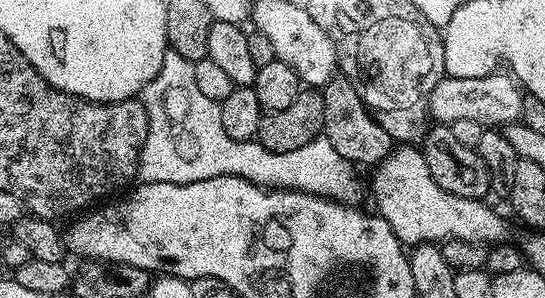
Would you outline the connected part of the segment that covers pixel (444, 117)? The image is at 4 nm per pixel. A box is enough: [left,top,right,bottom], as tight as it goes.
[426,71,525,127]

